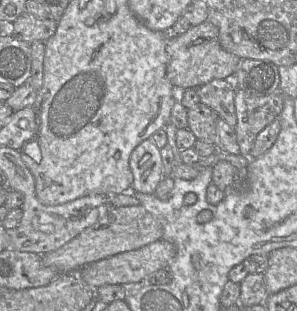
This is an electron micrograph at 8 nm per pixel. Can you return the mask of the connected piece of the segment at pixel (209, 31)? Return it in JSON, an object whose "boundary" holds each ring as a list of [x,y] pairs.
{"boundary":[[[206,20],[199,25],[191,26],[181,35],[166,36],[166,74],[178,93],[186,89],[198,88],[214,79],[232,79],[242,59],[226,51],[220,45],[218,35],[218,28]]]}

